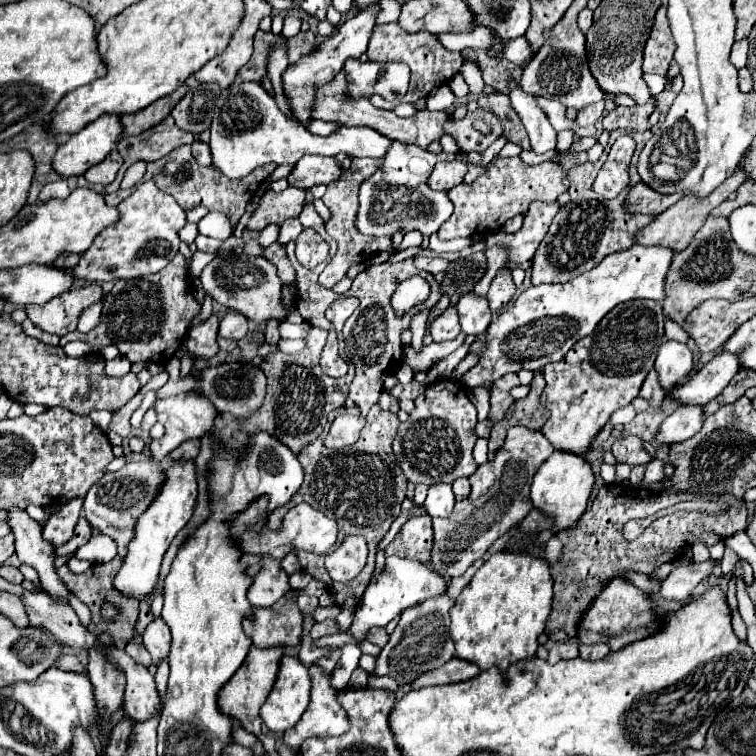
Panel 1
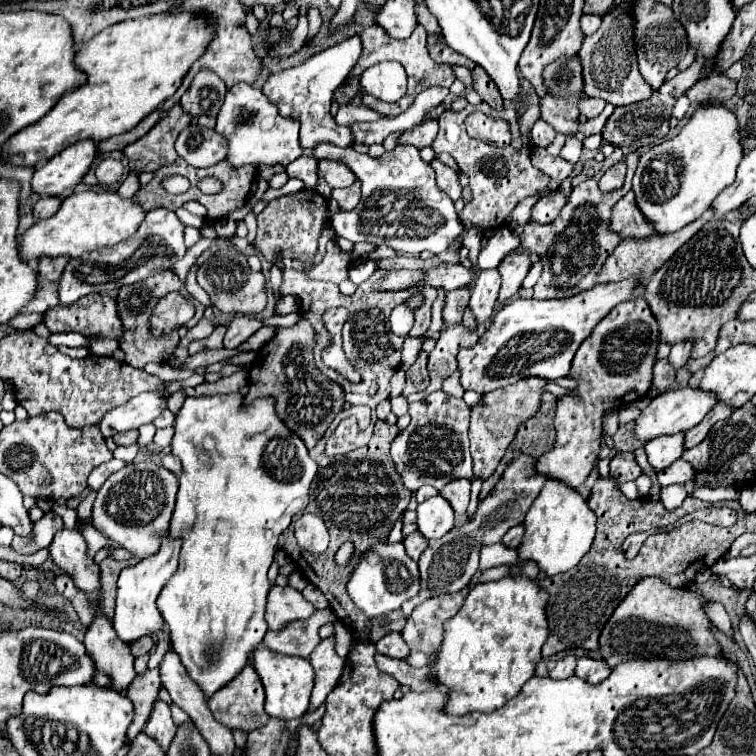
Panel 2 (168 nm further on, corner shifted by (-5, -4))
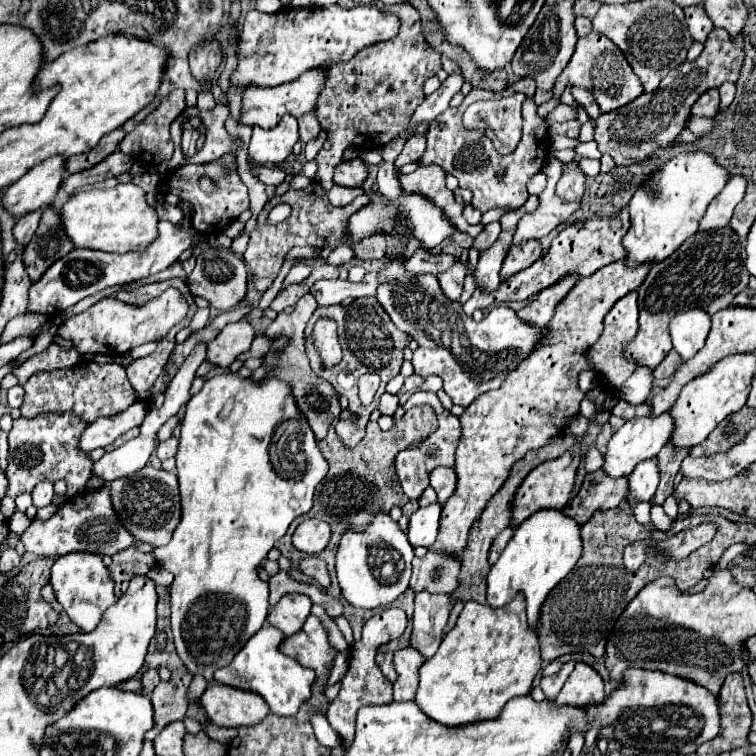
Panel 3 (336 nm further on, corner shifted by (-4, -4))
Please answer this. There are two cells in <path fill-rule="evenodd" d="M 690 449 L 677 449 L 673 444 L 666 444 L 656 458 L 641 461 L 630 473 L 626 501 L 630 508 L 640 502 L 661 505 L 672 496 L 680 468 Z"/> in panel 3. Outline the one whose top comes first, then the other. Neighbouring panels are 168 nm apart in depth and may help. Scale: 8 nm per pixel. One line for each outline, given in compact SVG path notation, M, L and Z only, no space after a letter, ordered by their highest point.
M666 444L656 455L659 474L659 486L655 490L650 503L661 505L672 496L677 479L679 479L680 468L685 457L688 457L690 449L677 449L673 444Z
M657 458L641 461L630 473L626 501L630 508L640 502L650 502L659 486Z

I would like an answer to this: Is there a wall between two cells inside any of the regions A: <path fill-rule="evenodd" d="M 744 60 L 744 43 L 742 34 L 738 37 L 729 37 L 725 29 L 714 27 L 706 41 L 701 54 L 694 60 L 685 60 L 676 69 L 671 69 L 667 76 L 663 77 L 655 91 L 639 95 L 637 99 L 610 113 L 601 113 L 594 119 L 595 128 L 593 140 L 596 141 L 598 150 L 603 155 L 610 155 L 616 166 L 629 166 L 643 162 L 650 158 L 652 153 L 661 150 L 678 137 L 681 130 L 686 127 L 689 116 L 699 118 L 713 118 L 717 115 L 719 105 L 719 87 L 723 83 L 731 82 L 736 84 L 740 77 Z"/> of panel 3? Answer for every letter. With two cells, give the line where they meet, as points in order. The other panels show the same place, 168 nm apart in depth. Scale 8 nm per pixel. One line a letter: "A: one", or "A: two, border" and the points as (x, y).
A: two, border (718, 90), (716, 88), (709, 88), (691, 106), (690, 115)

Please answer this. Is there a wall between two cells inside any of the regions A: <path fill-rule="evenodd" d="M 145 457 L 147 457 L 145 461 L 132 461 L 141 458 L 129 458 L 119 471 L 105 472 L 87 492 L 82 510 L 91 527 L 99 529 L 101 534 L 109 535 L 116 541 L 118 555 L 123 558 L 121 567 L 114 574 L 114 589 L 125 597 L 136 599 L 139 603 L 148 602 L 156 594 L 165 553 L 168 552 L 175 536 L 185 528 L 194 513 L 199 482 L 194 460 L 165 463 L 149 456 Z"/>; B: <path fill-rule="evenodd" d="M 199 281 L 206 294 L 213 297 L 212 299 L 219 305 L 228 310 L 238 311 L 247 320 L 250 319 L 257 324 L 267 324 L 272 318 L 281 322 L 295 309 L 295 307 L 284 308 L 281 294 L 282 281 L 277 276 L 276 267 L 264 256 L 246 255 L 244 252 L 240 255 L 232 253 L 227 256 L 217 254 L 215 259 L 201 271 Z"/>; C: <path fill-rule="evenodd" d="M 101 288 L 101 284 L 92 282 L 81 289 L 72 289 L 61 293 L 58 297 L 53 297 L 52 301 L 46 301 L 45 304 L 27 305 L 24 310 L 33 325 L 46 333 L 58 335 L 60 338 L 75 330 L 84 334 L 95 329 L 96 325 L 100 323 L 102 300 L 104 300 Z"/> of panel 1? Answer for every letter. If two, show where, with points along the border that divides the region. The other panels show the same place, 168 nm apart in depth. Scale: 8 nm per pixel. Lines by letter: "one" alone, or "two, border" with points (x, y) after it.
A: two, border (166, 463), (164, 482), (156, 497), (137, 520), (133, 537), (128, 542), (123, 558)
B: one
C: two, border (101, 302), (91, 304), (78, 317), (77, 329)

